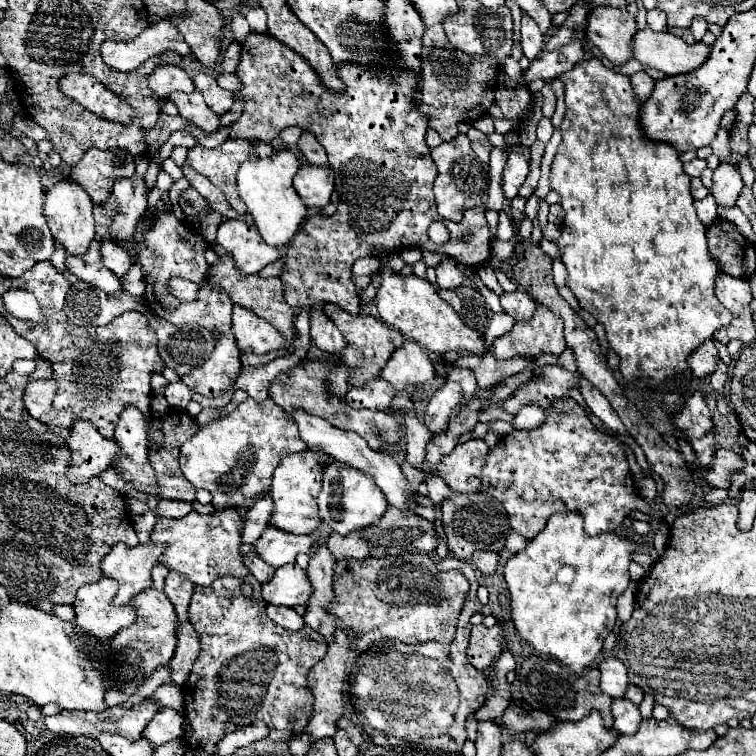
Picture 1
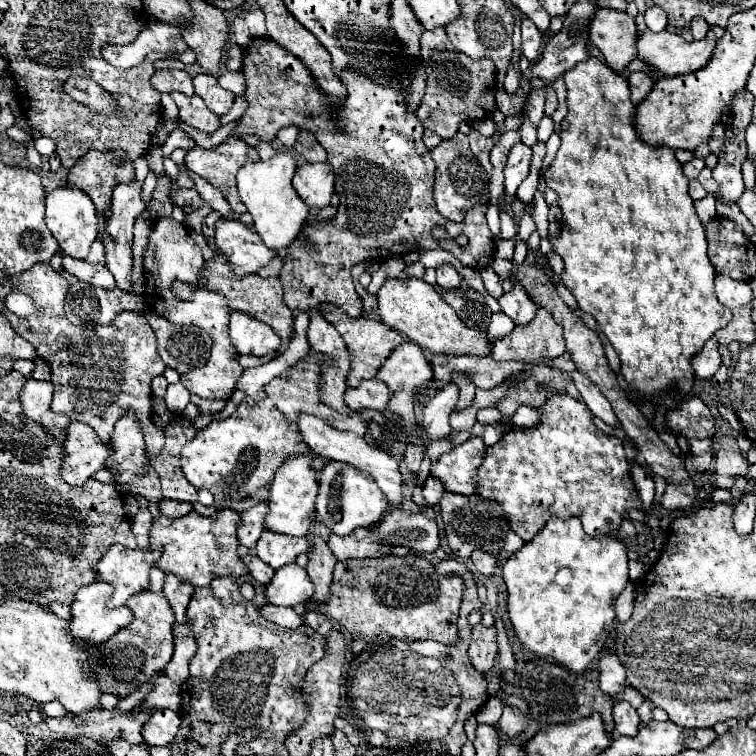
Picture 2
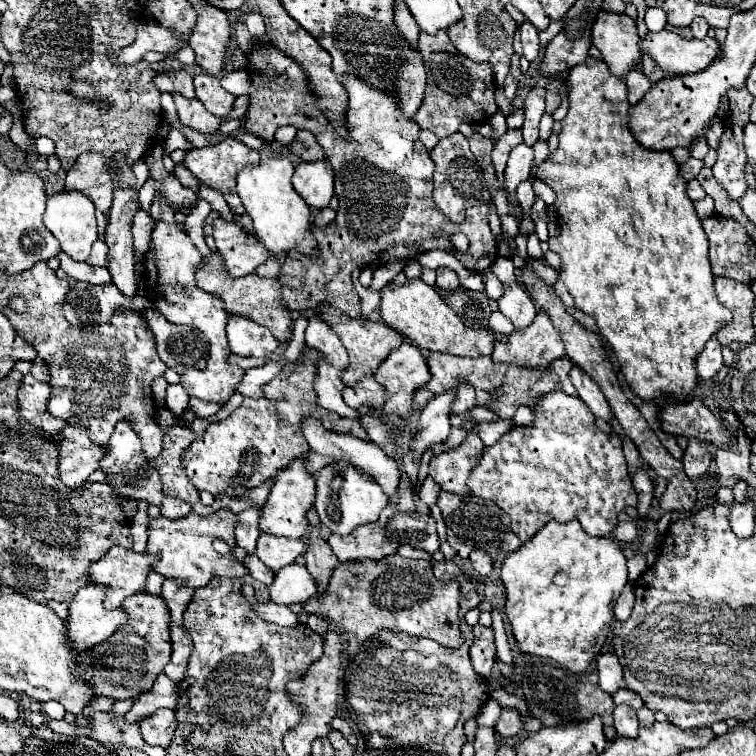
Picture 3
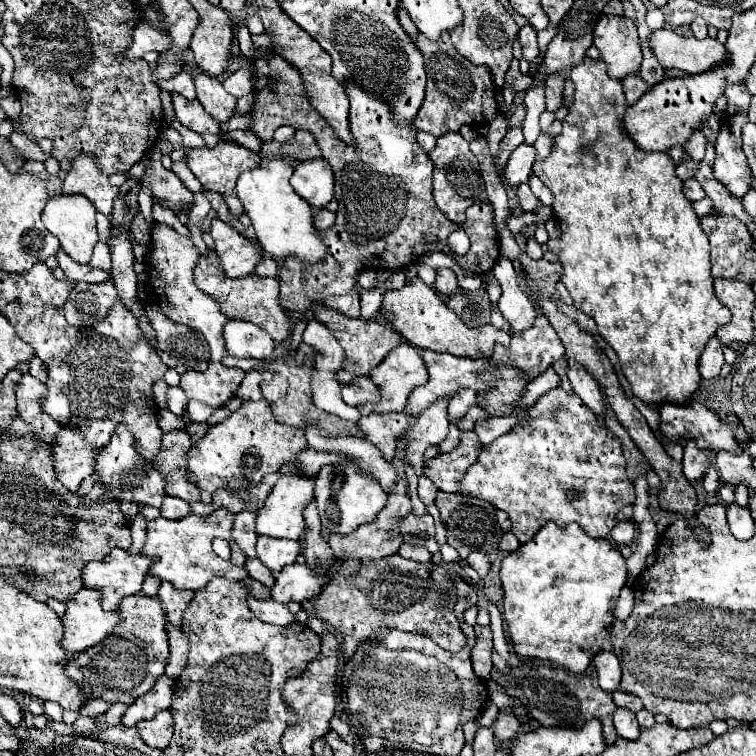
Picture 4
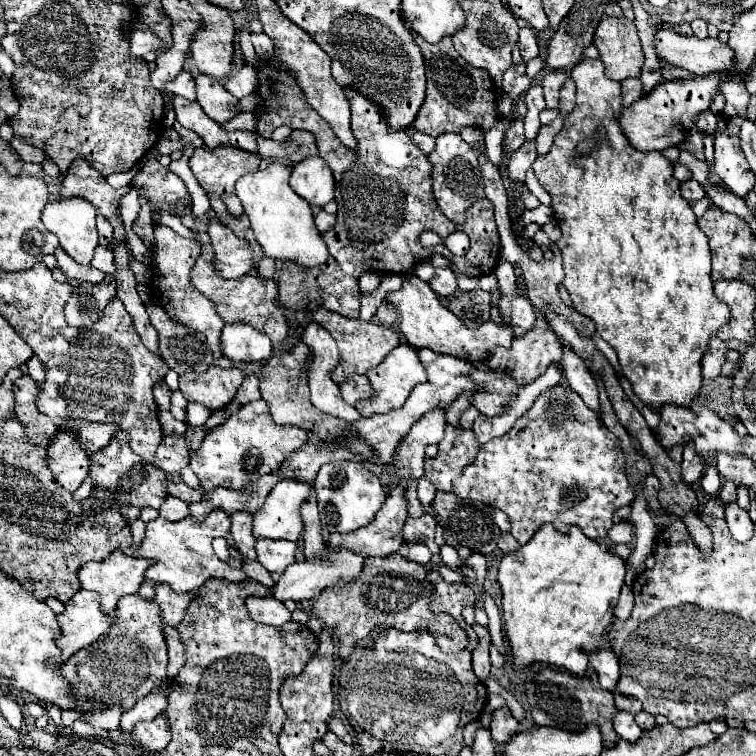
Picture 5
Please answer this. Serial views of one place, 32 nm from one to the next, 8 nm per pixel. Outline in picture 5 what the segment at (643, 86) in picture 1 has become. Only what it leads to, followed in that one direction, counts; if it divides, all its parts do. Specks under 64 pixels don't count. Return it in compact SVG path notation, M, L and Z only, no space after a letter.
M626 78L622 82L622 96L624 96L624 106L630 106L632 102L636 102L642 96L642 80L640 78Z

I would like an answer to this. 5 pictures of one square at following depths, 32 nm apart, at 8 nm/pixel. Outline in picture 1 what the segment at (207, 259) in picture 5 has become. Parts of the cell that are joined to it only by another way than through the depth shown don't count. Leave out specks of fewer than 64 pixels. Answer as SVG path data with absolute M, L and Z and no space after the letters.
M222 256L210 270L210 282L220 286L222 290L228 292L232 304L240 304L244 308L254 310L260 318L268 320L272 326L276 326L278 332L284 334L286 340L296 340L296 330L294 330L294 310L286 304L284 300L284 290L282 290L282 280L280 278L260 278L258 274L252 276L244 276L238 272L238 268L234 266L232 258Z

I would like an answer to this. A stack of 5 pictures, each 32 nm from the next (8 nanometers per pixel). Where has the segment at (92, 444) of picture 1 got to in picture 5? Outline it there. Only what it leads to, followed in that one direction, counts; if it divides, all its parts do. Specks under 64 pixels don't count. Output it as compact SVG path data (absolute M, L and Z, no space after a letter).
M56 432L54 442L48 446L48 466L56 482L68 492L74 492L90 474L92 454L82 448L74 432Z

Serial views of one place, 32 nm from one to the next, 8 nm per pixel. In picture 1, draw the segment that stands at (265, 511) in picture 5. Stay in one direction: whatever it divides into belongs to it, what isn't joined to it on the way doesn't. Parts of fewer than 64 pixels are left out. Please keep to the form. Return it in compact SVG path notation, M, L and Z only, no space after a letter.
M312 448L298 454L288 454L280 460L280 464L274 470L274 480L270 486L270 496L274 500L274 514L270 524L292 534L312 534L322 524L322 518L318 516L320 510L316 498L322 488L322 476L328 466L328 460L330 460L328 454Z

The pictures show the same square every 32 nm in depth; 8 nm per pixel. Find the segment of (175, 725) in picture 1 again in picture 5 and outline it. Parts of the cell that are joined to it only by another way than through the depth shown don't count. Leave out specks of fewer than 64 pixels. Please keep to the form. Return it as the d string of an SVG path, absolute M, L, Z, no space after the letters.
M166 714L156 716L150 722L138 722L134 726L134 740L146 750L164 750L170 742L170 726Z

